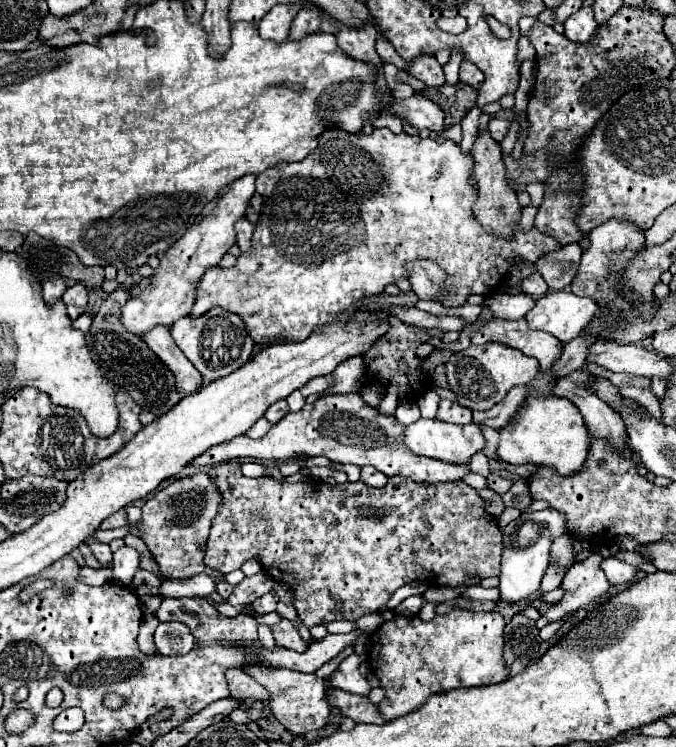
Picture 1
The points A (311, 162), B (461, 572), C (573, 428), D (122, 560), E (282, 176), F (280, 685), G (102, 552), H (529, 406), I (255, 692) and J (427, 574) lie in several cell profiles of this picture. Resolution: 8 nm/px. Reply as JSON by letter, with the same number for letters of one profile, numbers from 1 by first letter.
{"A":1,"B":2,"C":3,"D":4,"E":1,"F":5,"G":6,"H":3,"I":7,"J":2}

